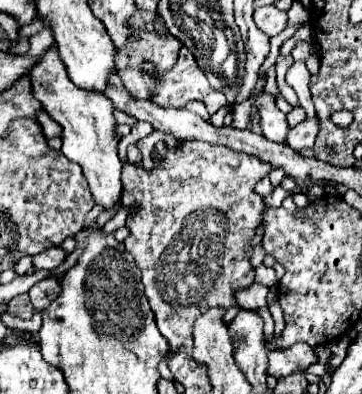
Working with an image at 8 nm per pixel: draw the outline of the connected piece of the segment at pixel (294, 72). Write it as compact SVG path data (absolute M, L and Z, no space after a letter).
M293 61L293 65L289 67L287 71L287 83L295 89L295 93L299 95L299 103L301 107L305 109L307 117L313 117L315 115L315 107L313 107L313 99L311 99L311 93L309 93L309 79L311 79L311 73L309 69L305 67L305 63L297 63Z

